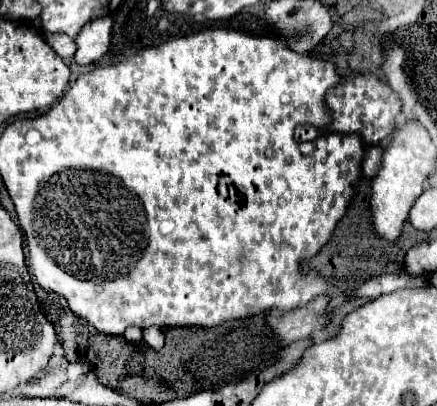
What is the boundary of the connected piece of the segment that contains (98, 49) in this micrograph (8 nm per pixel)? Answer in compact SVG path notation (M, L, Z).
M96 18L80 30L76 36L76 54L74 60L80 66L86 66L98 58L102 58L110 46L110 32L112 32L112 18Z

